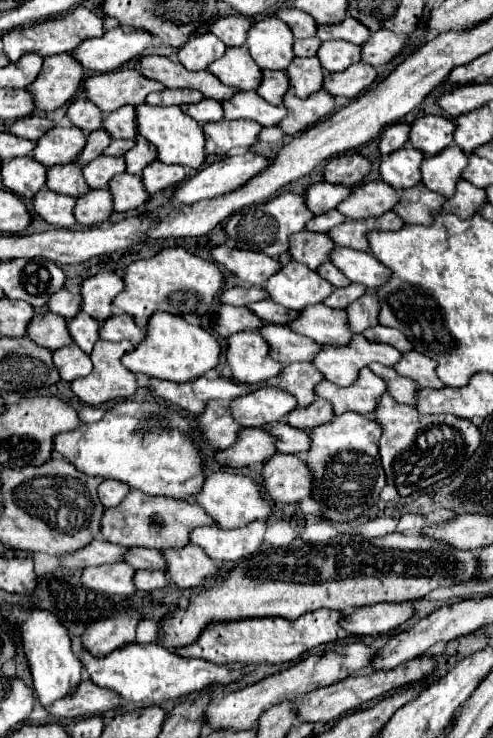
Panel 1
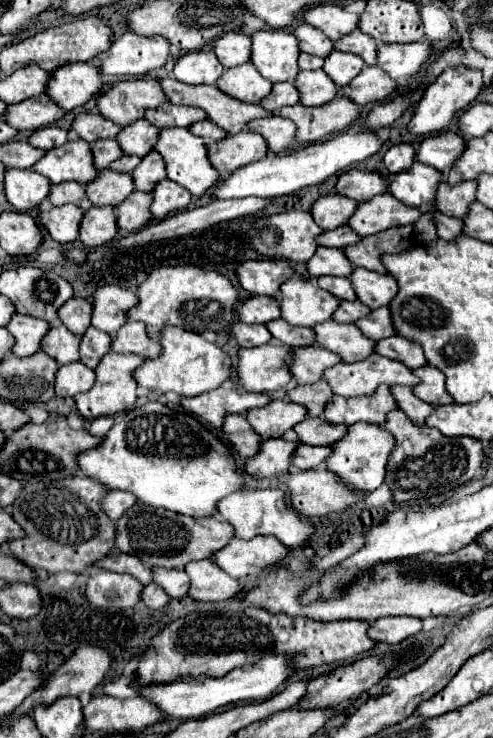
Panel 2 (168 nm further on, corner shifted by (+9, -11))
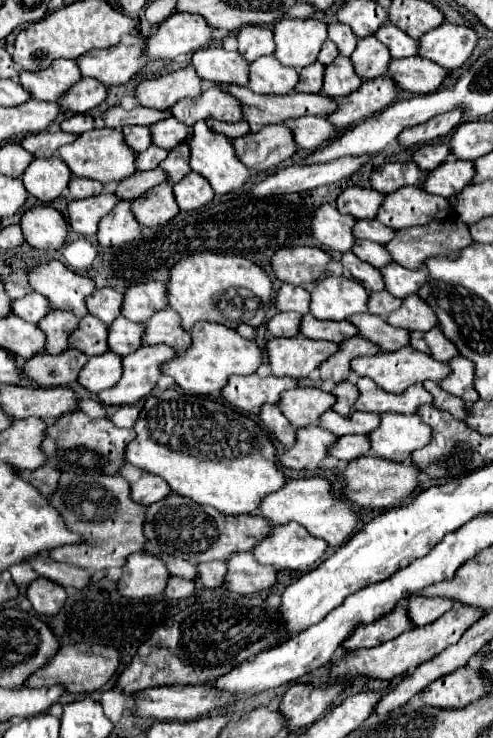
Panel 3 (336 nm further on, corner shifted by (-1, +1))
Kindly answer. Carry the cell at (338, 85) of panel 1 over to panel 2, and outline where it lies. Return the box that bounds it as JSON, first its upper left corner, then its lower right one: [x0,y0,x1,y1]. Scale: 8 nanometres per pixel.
[342,66,398,106]

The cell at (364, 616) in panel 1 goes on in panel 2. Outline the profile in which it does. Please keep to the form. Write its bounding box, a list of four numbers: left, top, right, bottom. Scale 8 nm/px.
[368,618,422,644]

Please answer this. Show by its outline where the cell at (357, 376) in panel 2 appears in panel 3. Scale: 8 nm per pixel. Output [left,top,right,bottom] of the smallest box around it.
[352,346,450,394]

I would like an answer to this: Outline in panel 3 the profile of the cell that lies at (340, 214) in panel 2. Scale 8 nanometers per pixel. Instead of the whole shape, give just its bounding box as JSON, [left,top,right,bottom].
[336,186,384,220]

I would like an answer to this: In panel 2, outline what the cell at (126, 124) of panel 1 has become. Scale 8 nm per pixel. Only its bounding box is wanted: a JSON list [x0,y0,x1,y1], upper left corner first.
[116,120,158,156]

